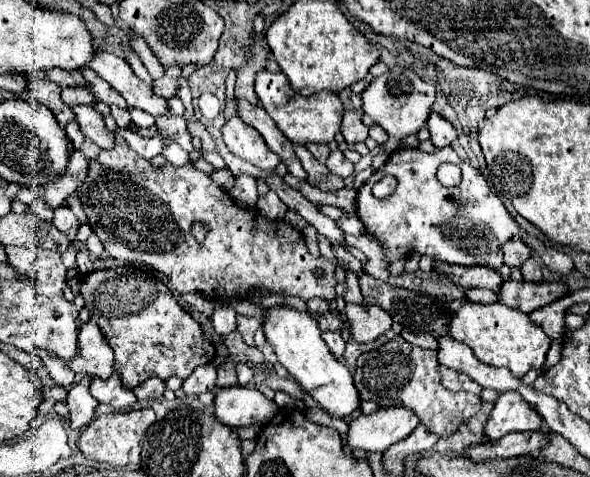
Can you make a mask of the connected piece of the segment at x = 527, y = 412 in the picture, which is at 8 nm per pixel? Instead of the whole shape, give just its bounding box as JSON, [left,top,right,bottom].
[485,392,541,442]

